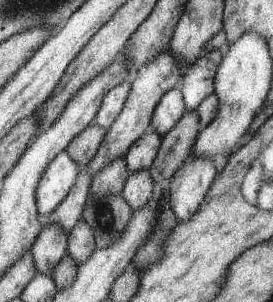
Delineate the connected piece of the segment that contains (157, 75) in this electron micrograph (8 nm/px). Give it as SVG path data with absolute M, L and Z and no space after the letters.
M169 49L163 51L161 57L157 57L157 61L151 61L149 65L143 65L138 69L138 76L133 82L132 92L129 95L128 103L125 104L125 109L121 111L121 115L117 117L112 128L108 129L97 157L86 167L86 172L91 175L92 180L101 173L101 169L107 169L109 165L113 165L113 161L127 157L129 149L151 128L153 114L165 93L169 93L171 89L180 86L183 73L186 73L185 67L177 67L177 61L175 61L173 54L169 53Z

